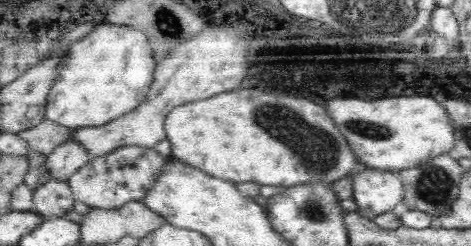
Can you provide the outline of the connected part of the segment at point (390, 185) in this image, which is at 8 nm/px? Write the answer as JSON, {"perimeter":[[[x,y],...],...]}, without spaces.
{"perimeter":[[[361,168],[353,176],[353,199],[368,215],[393,210],[403,200],[403,184],[397,171]]]}

